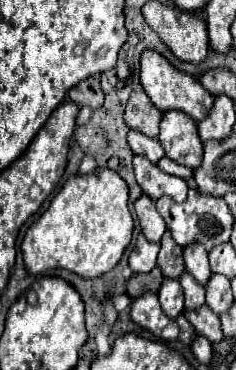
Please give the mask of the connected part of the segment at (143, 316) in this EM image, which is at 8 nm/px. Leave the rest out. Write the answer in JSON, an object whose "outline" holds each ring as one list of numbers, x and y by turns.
{"outline":[[142,293,134,303,132,303,132,321,148,331,152,331,158,339,164,341,174,341,180,333,176,319,168,317,162,313,160,301,156,293]]}

